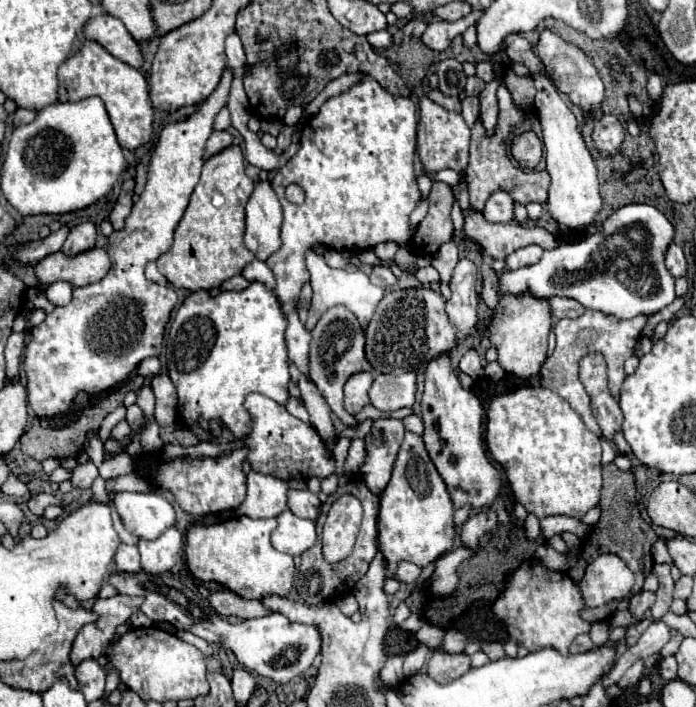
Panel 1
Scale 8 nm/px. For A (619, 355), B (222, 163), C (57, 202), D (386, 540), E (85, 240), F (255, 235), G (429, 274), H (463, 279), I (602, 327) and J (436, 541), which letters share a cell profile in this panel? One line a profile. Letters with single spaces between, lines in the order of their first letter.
A I
B
C
D J
E
F
G
H

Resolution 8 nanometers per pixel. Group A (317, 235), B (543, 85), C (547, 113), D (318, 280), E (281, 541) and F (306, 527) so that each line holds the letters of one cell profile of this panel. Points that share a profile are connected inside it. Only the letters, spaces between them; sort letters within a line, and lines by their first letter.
A
B C
D
E F

